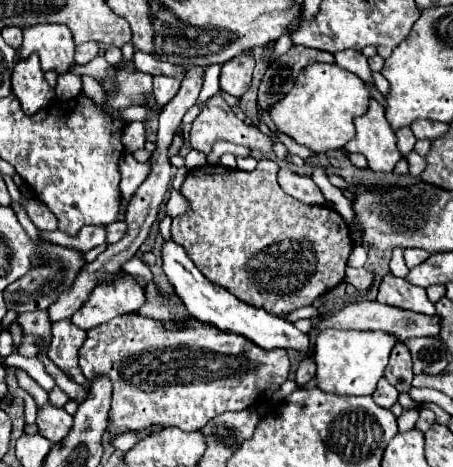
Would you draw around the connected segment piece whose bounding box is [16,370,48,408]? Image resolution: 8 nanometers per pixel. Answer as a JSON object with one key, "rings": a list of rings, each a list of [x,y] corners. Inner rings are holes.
{"rings":[[[18,370],[16,375],[19,386],[34,398],[38,408],[48,402],[48,393],[26,374],[26,372]]]}

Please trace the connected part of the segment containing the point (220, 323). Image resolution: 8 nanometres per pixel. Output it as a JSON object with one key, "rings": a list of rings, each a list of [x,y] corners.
{"rings":[[[164,240],[164,244],[162,244],[162,268],[164,268],[164,274],[168,276],[168,282],[176,290],[178,298],[186,304],[188,312],[194,318],[198,318],[202,322],[210,322],[224,332],[234,332],[234,334],[246,336],[248,340],[252,340],[254,344],[258,344],[264,350],[274,350],[274,348],[286,348],[286,350],[294,348],[294,350],[304,350],[304,352],[308,350],[308,346],[310,346],[308,334],[302,334],[292,322],[286,322],[280,316],[268,314],[262,308],[254,308],[238,298],[234,298],[234,294],[230,294],[222,286],[212,284],[194,266],[194,262],[188,258],[186,250],[182,246],[178,246],[174,240]]]}

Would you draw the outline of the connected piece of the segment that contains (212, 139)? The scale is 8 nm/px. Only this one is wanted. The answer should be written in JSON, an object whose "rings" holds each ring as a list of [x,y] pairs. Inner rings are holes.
{"rings":[[[216,94],[210,98],[210,102],[204,106],[204,110],[198,114],[198,118],[194,120],[192,124],[192,130],[190,130],[190,144],[194,150],[202,152],[202,154],[210,154],[212,152],[212,146],[218,142],[218,140],[224,140],[224,142],[232,142],[232,144],[240,144],[240,146],[246,146],[250,150],[258,150],[262,154],[274,154],[274,140],[270,136],[266,136],[262,130],[258,130],[256,126],[248,126],[246,122],[242,122],[234,112],[232,108]]]}

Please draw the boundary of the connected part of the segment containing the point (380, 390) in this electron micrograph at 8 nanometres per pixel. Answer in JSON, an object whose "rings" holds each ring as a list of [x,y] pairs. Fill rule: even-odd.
{"rings":[[[382,378],[382,380],[378,382],[378,388],[376,388],[376,392],[372,394],[372,398],[374,398],[374,402],[376,402],[378,406],[390,408],[390,406],[396,402],[396,398],[398,398],[398,390],[396,390],[386,378]]]}

